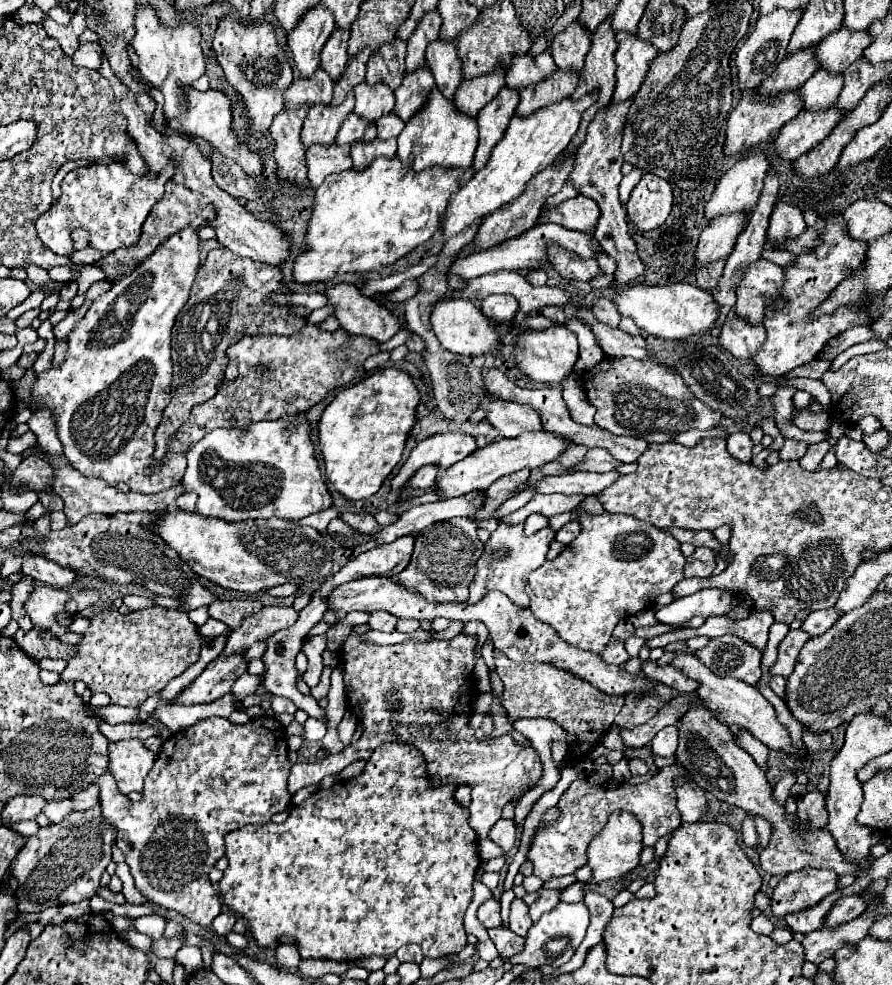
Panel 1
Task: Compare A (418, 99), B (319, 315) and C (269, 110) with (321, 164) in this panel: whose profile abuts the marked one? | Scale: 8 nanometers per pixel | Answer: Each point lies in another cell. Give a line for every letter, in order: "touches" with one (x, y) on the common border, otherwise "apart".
A: apart
B: apart
C: apart

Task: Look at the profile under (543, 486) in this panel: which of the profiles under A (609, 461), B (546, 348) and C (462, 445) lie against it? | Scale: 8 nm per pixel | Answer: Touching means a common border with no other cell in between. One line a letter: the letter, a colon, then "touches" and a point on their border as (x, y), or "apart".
A: touches (595, 471)
B: apart
C: apart

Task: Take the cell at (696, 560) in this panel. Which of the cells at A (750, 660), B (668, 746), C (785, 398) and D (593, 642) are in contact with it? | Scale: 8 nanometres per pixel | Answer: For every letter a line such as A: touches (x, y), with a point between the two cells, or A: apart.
A: apart
B: apart
C: apart
D: touches (683, 568)

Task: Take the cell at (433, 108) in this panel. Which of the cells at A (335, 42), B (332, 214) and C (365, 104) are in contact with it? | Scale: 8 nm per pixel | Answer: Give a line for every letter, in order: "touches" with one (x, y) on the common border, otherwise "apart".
A: apart
B: touches (430, 167)
C: apart

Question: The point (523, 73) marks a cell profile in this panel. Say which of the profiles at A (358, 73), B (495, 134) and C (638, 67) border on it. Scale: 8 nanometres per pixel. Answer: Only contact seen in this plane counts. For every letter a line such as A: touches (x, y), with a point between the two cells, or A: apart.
A: apart
B: touches (513, 89)
C: apart

